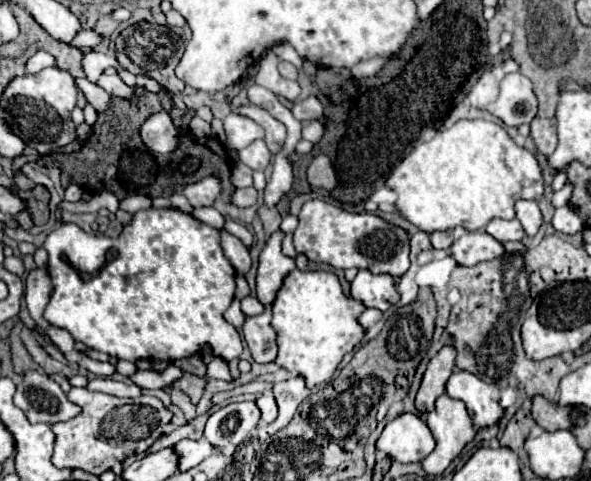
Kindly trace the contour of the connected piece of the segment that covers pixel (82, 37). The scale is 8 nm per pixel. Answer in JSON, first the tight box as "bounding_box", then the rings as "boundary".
{"bounding_box":[70,30,102,48],"boundary":[[[81,30],[74,37],[70,45],[82,48],[82,47],[91,47],[94,48],[102,41],[102,37],[95,33],[93,30]]]}

